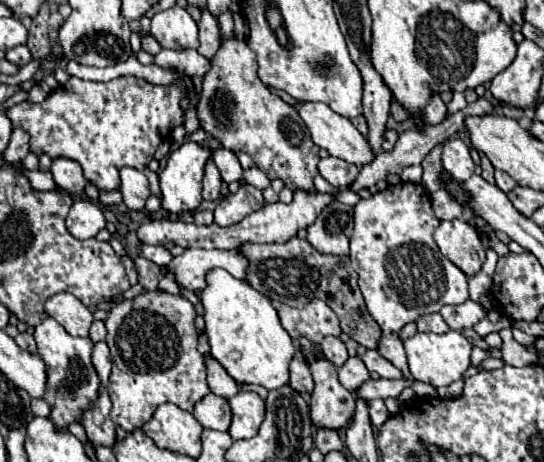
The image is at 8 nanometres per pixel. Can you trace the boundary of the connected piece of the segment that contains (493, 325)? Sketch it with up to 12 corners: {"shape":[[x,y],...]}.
{"shape":[[498,310],[486,314],[474,326],[478,336],[500,332],[512,326],[508,316]]}

